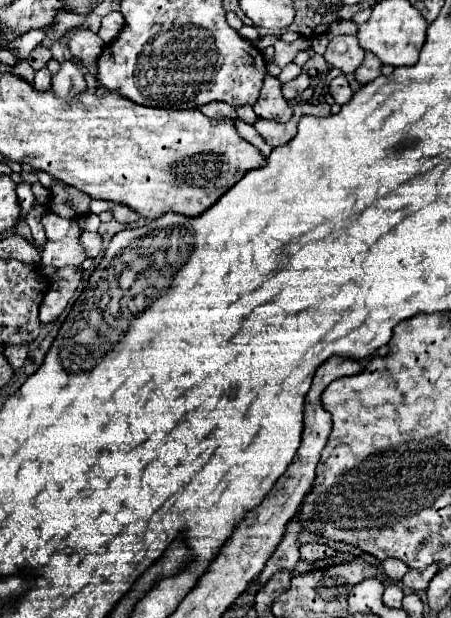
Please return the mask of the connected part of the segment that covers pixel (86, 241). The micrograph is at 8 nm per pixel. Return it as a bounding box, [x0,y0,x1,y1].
[80,232,102,258]

